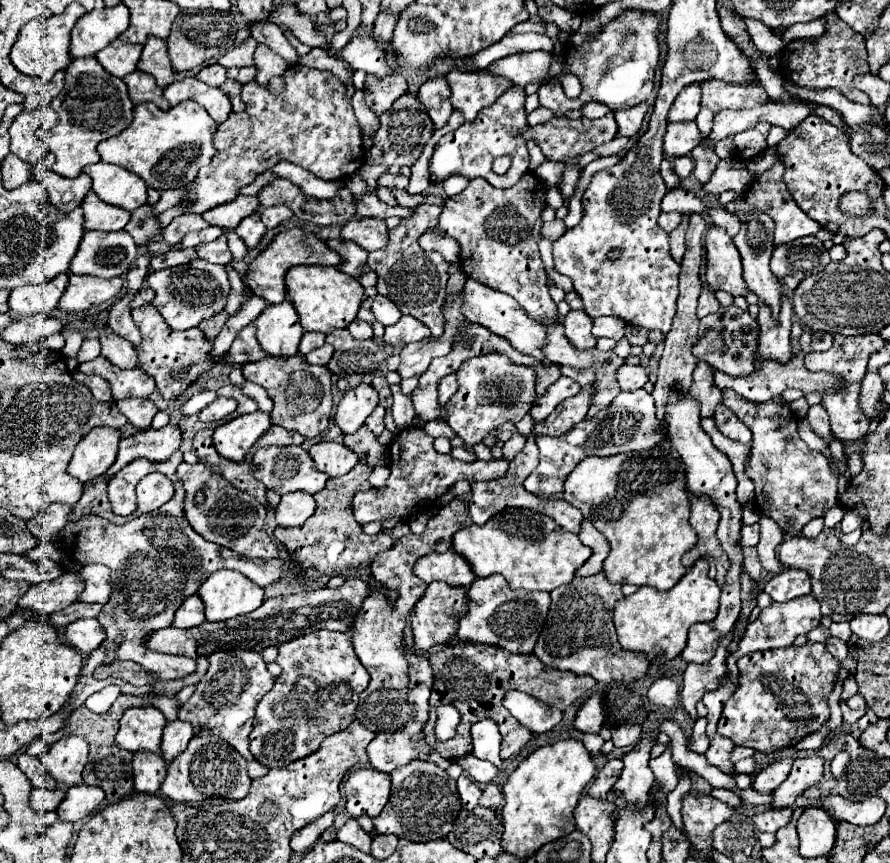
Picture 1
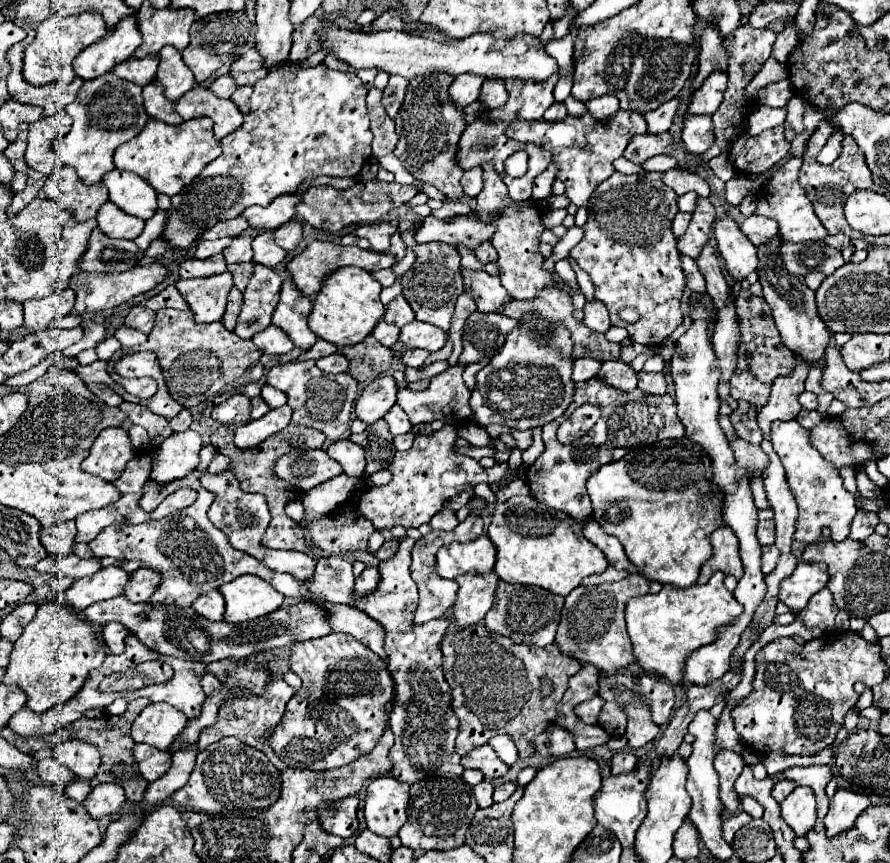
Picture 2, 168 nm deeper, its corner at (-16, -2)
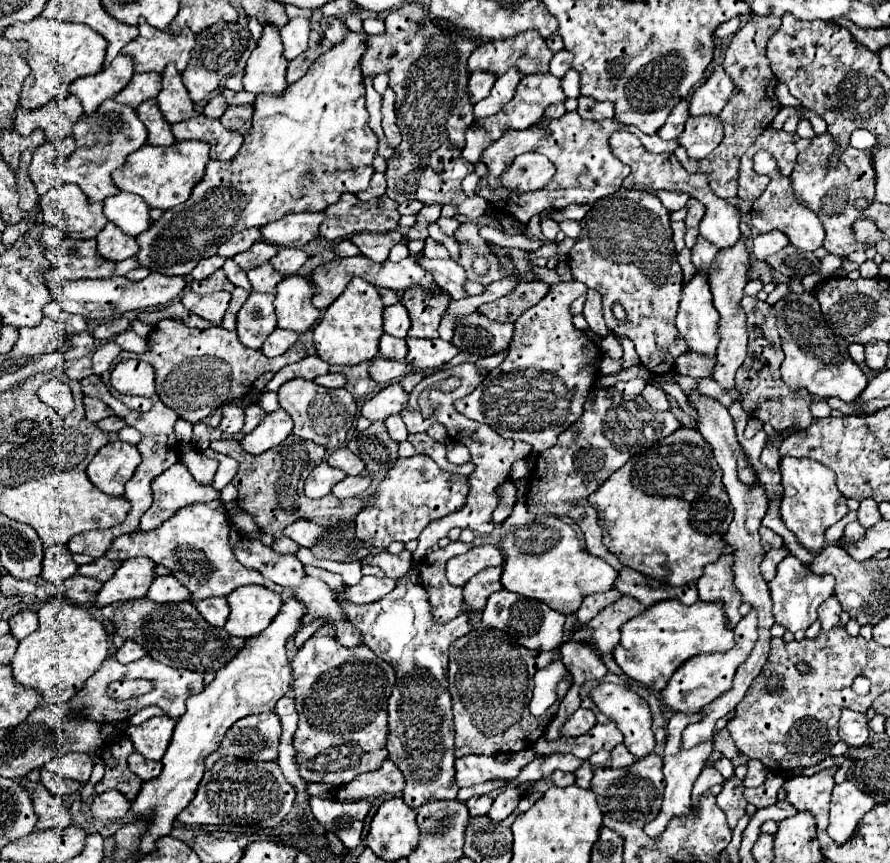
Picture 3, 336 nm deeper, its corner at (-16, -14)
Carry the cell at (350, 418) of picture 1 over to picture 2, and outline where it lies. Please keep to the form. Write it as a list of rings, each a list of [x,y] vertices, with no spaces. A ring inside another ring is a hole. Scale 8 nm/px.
[[[382,376],[370,382],[360,398],[356,400],[356,418],[366,426],[372,426],[396,404],[396,380],[392,376]]]

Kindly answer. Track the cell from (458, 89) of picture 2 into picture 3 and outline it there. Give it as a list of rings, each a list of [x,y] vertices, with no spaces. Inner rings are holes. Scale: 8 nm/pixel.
[[[480,70],[480,74],[472,74],[470,82],[468,82],[468,92],[470,92],[472,102],[480,102],[482,98],[486,98],[490,94],[494,82],[496,82],[494,74],[484,74],[482,70]]]

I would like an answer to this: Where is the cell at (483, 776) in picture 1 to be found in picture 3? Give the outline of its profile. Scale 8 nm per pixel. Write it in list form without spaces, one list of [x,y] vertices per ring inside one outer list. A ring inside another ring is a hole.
[[[530,748],[516,752],[510,762],[498,762],[494,756],[456,758],[456,762],[454,762],[456,784],[458,784],[458,788],[464,788],[464,786],[494,780],[494,778],[512,780],[512,778],[516,778],[520,774],[520,770],[528,762],[532,762],[532,758],[534,758],[534,752]]]

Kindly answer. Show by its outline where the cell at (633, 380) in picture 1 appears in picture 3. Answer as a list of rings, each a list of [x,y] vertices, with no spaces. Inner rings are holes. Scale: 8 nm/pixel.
[[[646,384],[646,388],[642,390],[642,396],[654,410],[670,410],[668,396],[660,388],[656,388],[652,384]]]

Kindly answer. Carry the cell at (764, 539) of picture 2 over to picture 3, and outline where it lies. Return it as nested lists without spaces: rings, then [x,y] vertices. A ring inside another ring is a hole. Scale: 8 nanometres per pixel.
[[[760,526],[760,538],[762,538],[764,550],[772,550],[772,548],[782,548],[784,546],[784,540],[776,532],[772,532],[770,528]]]

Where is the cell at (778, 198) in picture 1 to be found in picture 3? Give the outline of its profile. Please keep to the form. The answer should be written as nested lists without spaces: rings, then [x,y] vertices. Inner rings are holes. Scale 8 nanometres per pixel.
[[[784,176],[772,180],[768,184],[768,188],[764,190],[764,194],[754,202],[754,206],[752,206],[752,228],[756,228],[760,234],[770,232],[770,230],[782,230],[790,238],[792,246],[796,246],[800,250],[810,250],[810,252],[820,248],[824,242],[824,228],[818,222],[818,216],[812,210],[804,208],[794,198],[792,184]]]

